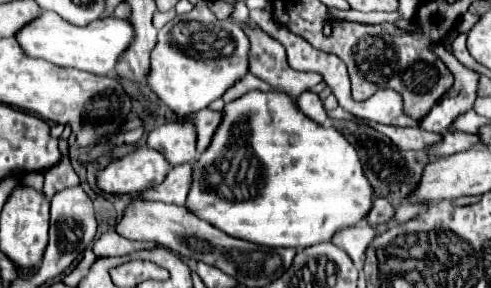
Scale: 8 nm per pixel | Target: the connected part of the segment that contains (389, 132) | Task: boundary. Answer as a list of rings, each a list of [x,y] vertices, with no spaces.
[[[371,122],[371,126],[383,132],[385,136],[389,136],[401,150],[423,150],[425,146],[431,146],[441,140],[441,134],[427,132],[419,126],[399,128],[399,126],[385,126],[385,124],[375,124],[375,122]]]

